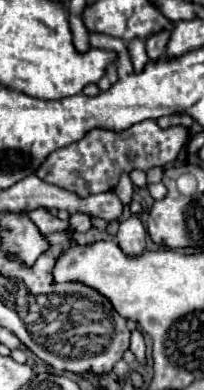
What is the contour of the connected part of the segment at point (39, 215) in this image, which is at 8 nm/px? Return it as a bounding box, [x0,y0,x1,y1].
[28,209,72,235]

